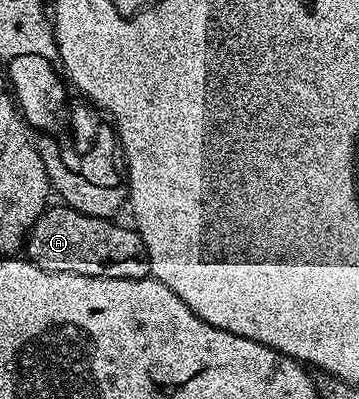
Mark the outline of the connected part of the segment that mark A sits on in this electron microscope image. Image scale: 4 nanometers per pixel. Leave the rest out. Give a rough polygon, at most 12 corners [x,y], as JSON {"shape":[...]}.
{"shape":[[52,204],[25,257],[46,273],[141,279],[134,228]]}

